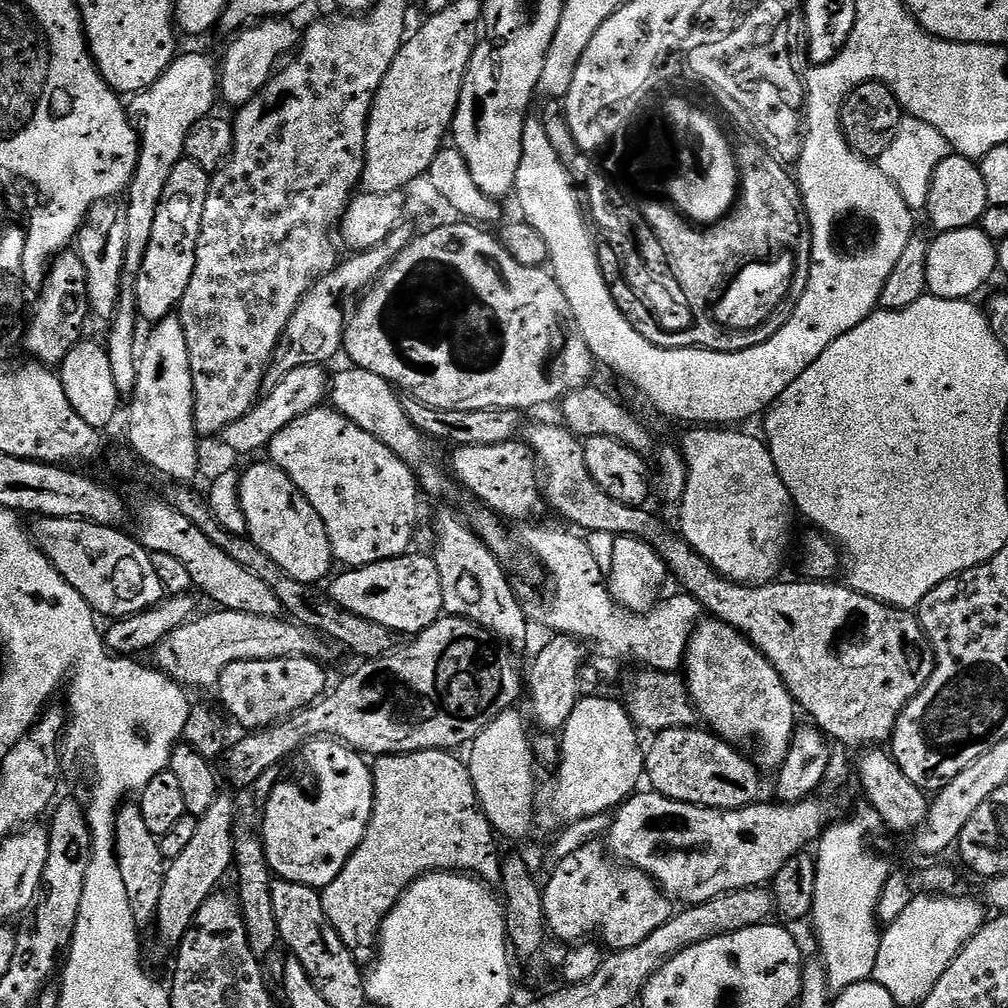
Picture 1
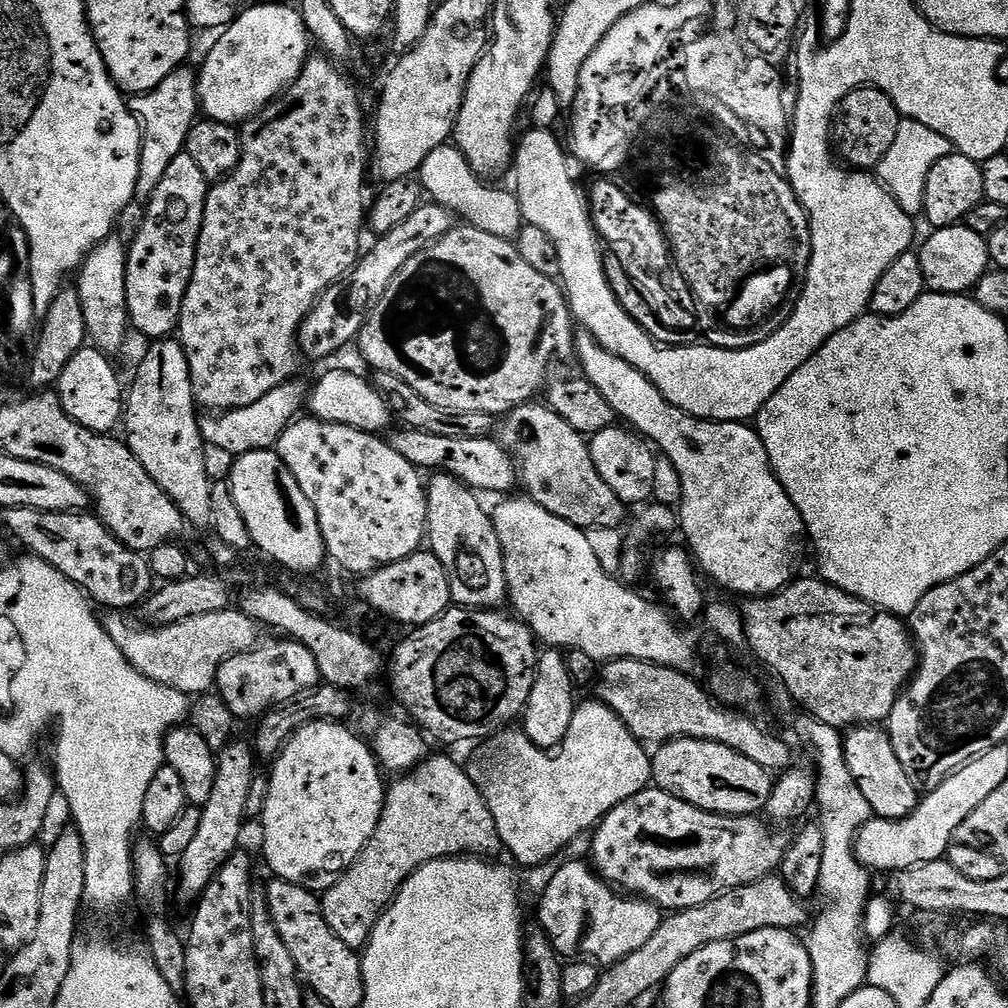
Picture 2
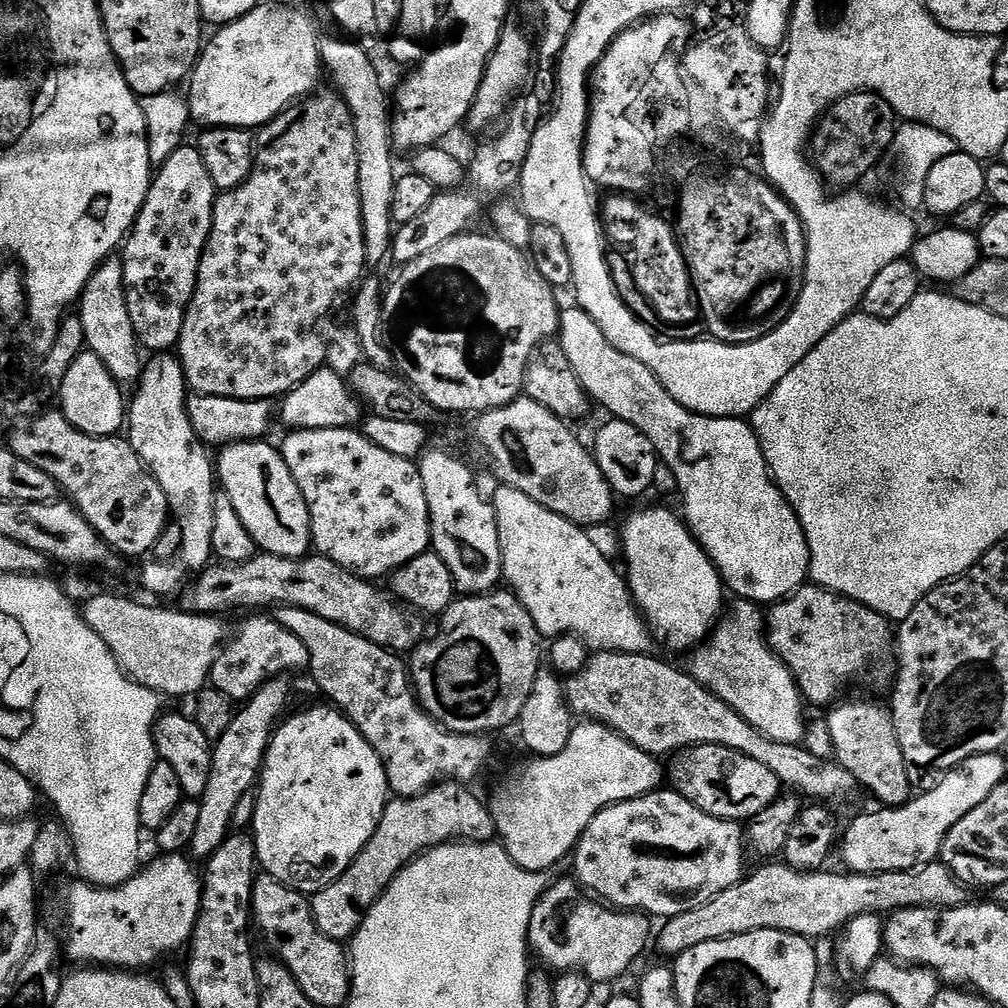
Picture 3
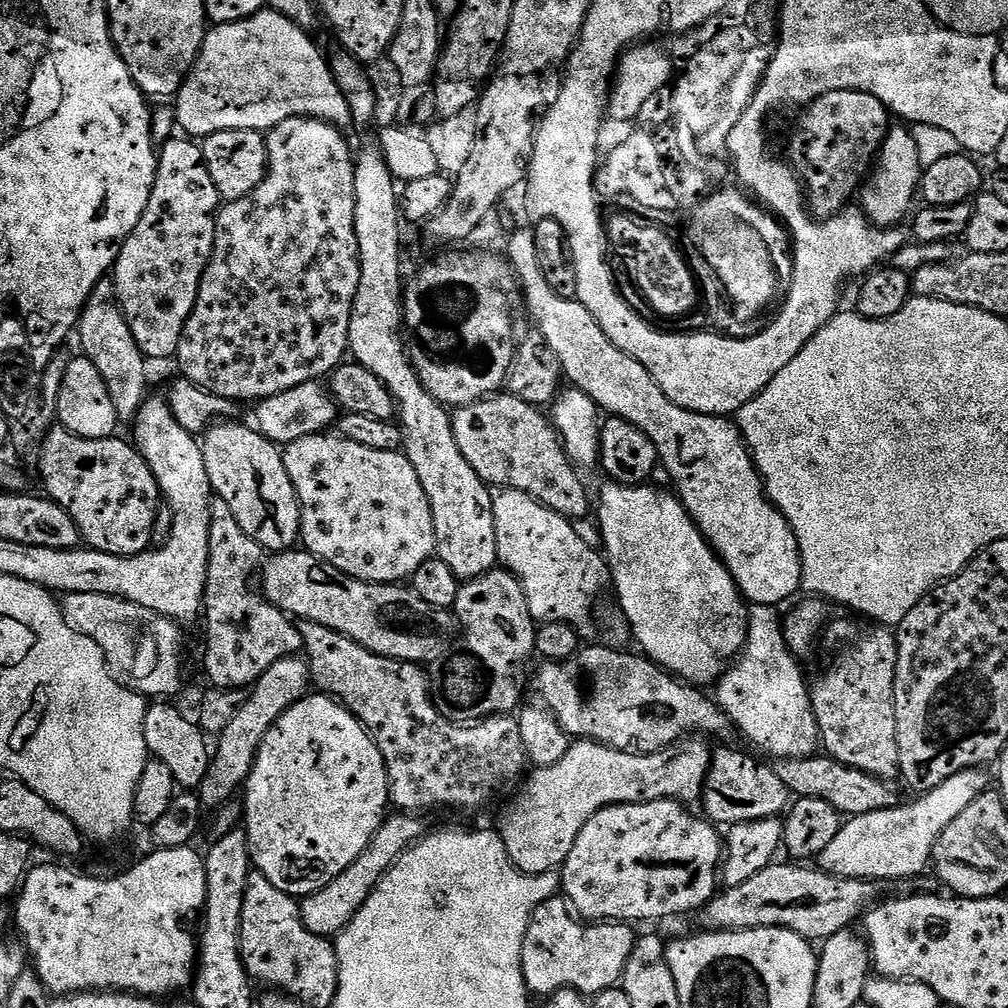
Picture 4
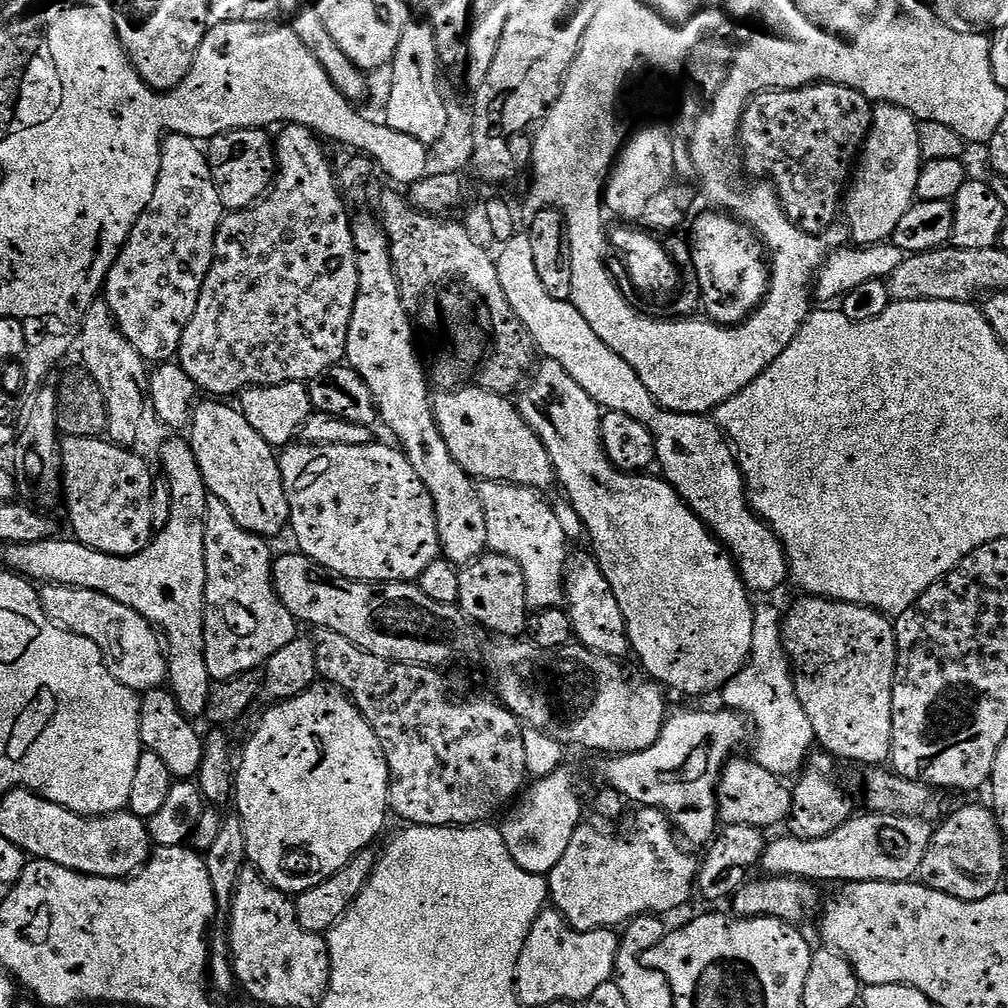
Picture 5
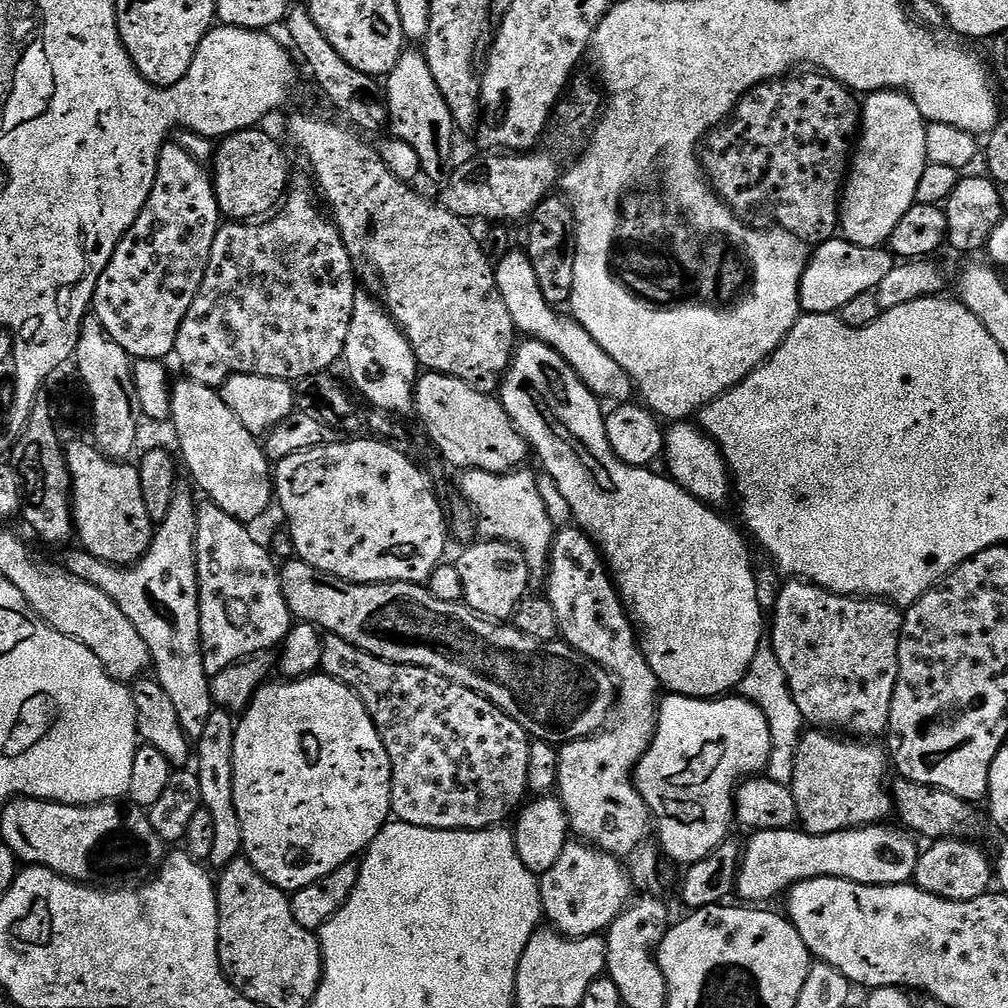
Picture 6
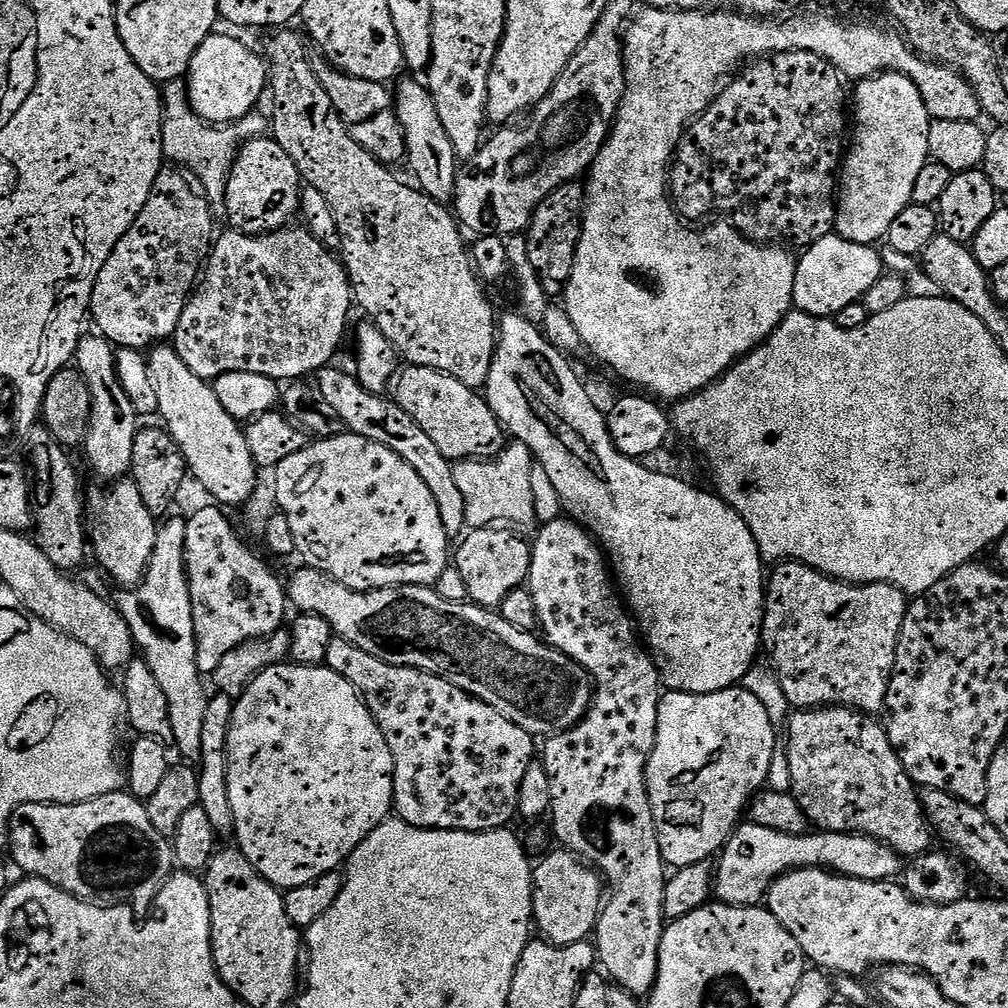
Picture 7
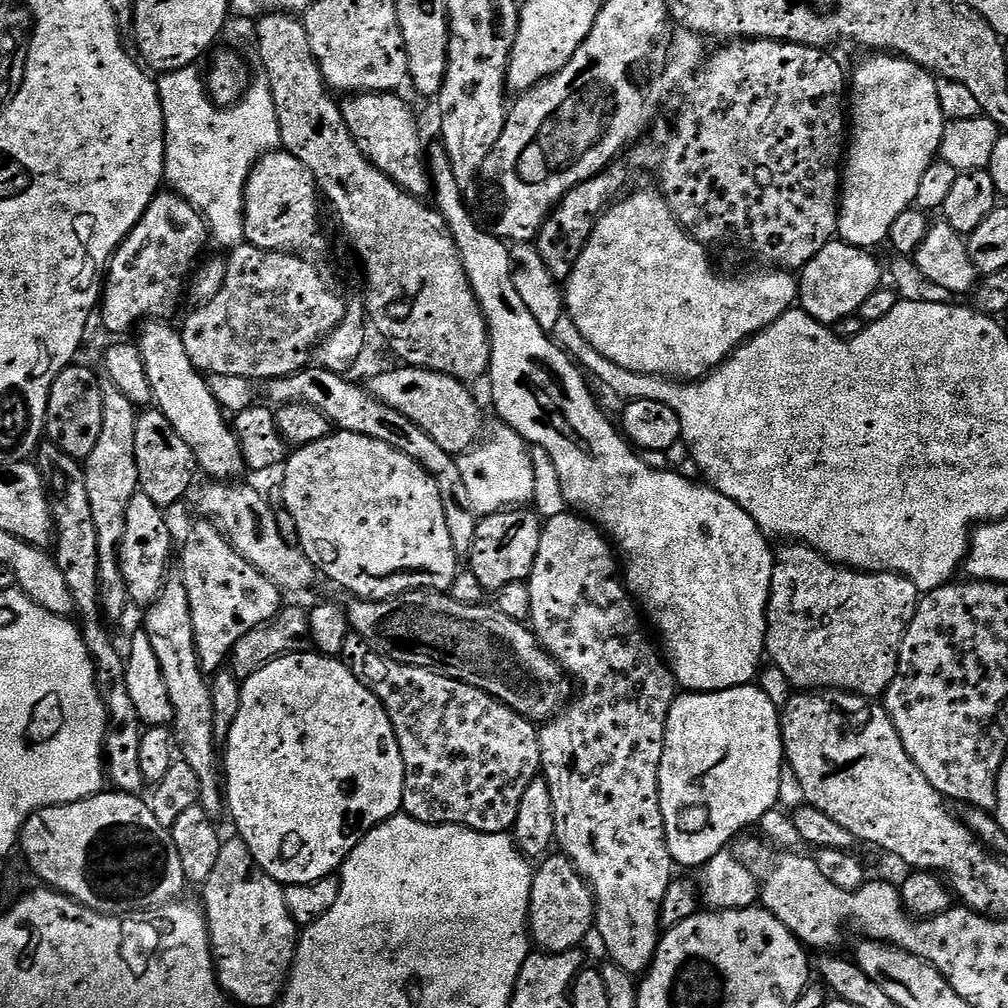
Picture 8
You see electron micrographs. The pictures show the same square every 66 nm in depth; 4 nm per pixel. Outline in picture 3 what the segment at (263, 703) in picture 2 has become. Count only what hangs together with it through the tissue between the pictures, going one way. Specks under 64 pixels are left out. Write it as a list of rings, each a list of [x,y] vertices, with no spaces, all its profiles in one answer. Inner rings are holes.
[[[252,614],[240,624],[236,637],[229,639],[216,653],[210,677],[211,687],[226,694],[234,702],[249,700],[267,680],[283,677],[284,672],[304,672],[308,667],[308,651],[290,630],[286,630],[268,614]]]

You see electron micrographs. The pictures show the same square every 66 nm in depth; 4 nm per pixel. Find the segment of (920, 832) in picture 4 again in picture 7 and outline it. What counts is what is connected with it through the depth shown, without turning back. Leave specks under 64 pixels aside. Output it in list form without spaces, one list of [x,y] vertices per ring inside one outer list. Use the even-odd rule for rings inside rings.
[[[751,822],[741,823],[729,836],[727,844],[719,853],[719,860],[720,865],[715,865],[714,868],[714,896],[719,903],[729,904],[735,908],[754,908],[763,905],[768,891],[779,876],[804,868],[827,870],[833,874],[850,876],[853,880],[892,880],[899,877],[902,872],[900,853],[888,847],[883,840],[875,840],[869,836],[857,836],[851,832],[826,832],[823,830],[795,836],[789,832],[770,830],[766,826],[758,826]]]

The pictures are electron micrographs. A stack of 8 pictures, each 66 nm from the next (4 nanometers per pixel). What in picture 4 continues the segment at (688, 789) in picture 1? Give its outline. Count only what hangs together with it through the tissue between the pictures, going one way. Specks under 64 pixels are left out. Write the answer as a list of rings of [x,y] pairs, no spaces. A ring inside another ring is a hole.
[[[716,748],[704,779],[702,793],[703,815],[717,826],[731,826],[761,820],[767,816],[780,816],[789,807],[788,787],[778,778],[775,767],[759,764],[744,752],[732,748]]]

